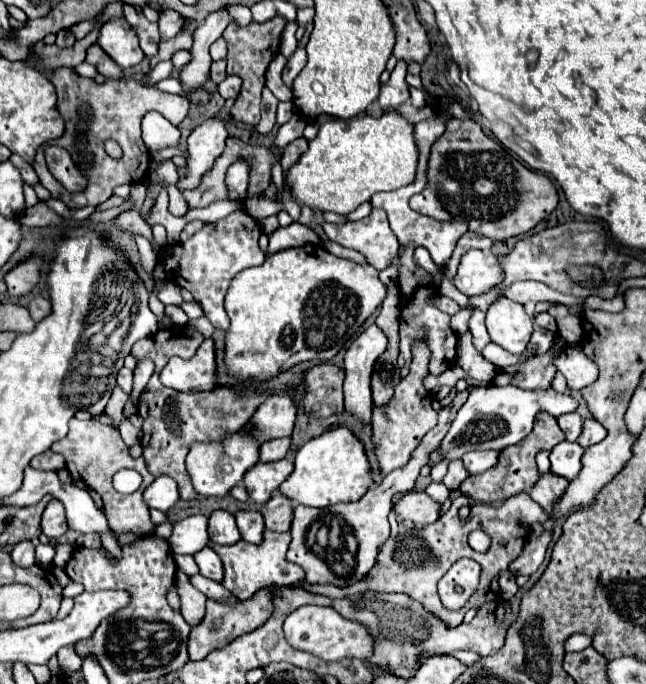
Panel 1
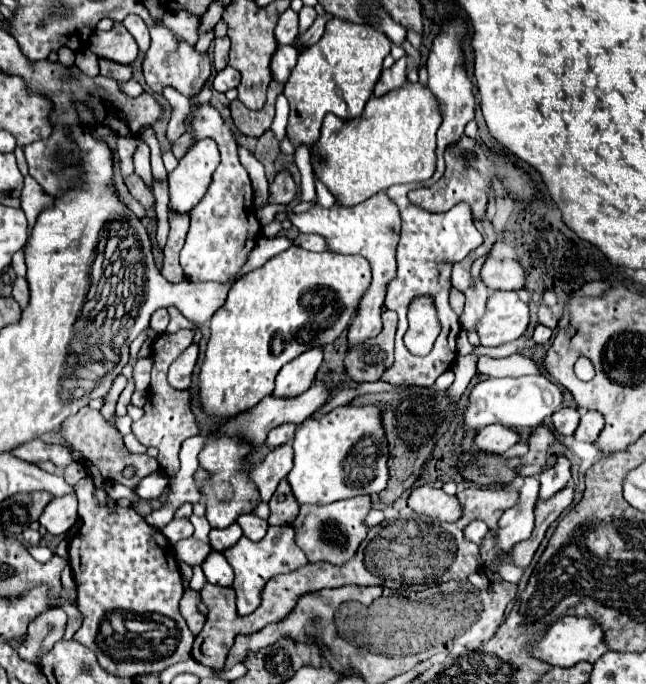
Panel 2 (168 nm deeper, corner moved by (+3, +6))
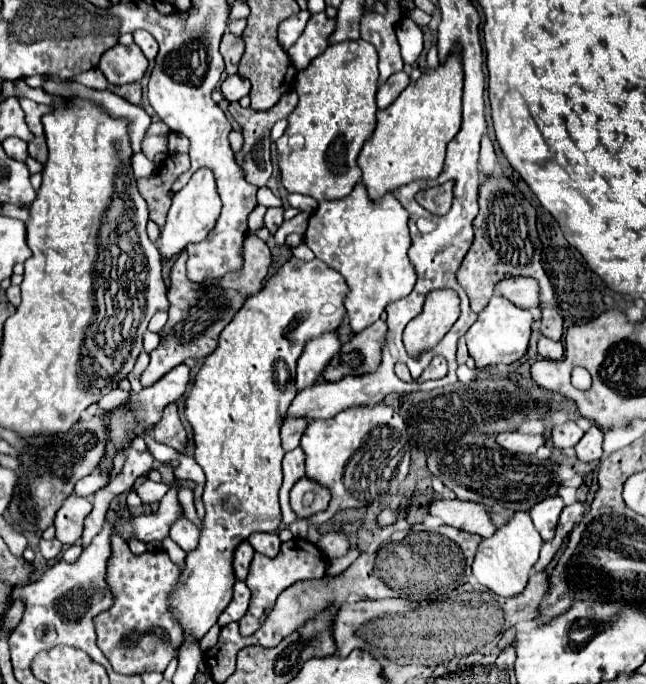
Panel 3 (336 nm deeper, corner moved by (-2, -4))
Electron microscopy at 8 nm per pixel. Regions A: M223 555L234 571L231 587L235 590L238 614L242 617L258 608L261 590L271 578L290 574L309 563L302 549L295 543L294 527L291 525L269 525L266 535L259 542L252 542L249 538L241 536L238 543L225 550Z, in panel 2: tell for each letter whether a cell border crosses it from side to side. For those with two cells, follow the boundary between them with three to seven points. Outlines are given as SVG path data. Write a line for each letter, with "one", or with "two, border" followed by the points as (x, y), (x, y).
A: one

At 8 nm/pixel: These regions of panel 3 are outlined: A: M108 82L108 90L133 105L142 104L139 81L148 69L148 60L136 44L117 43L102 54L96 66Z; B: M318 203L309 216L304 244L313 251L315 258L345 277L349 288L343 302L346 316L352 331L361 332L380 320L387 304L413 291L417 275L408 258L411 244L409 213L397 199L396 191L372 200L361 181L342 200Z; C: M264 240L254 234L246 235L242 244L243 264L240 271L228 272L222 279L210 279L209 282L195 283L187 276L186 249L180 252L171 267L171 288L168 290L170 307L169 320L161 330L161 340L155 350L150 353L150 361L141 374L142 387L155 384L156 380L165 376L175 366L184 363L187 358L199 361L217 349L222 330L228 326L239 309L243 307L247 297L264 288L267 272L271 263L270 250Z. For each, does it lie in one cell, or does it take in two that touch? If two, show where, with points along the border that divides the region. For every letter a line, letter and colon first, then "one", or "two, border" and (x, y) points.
A: two, border (138, 81), (120, 85), (108, 85)
B: one
C: one

